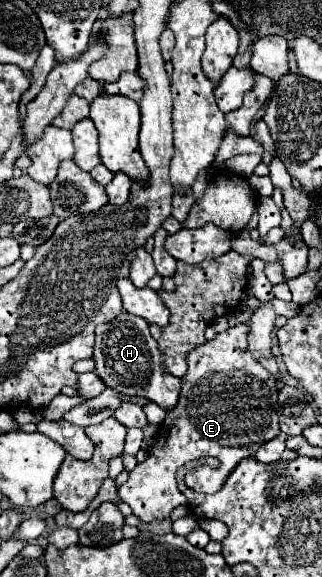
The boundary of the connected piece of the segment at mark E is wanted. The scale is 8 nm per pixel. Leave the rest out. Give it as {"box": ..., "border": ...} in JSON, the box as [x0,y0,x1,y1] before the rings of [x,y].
{"box":[118,324,280,522],"border":[[[240,324],[220,332],[214,340],[188,354],[188,372],[182,378],[180,400],[158,426],[160,434],[148,450],[148,464],[136,464],[128,480],[118,488],[120,500],[132,508],[138,520],[154,522],[170,518],[176,506],[188,504],[176,486],[176,470],[182,464],[202,456],[218,458],[222,462],[218,468],[220,490],[240,460],[252,456],[258,446],[280,434],[274,376],[248,352],[248,334],[250,328]]]}

